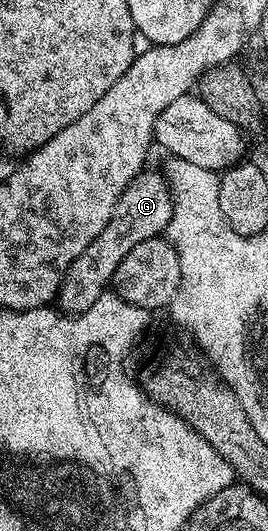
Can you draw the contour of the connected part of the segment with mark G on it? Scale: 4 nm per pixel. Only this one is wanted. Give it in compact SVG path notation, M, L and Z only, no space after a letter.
M143 170L131 181L127 190L123 190L115 214L111 214L111 222L107 222L107 226L95 234L91 246L87 246L87 250L83 250L83 254L79 254L79 258L75 258L75 262L71 262L65 271L55 297L62 313L76 314L87 310L87 306L92 303L99 302L101 295L112 285L119 262L127 258L128 252L139 242L161 236L168 229L173 217L173 195L169 181L166 180L164 171L149 171Z

